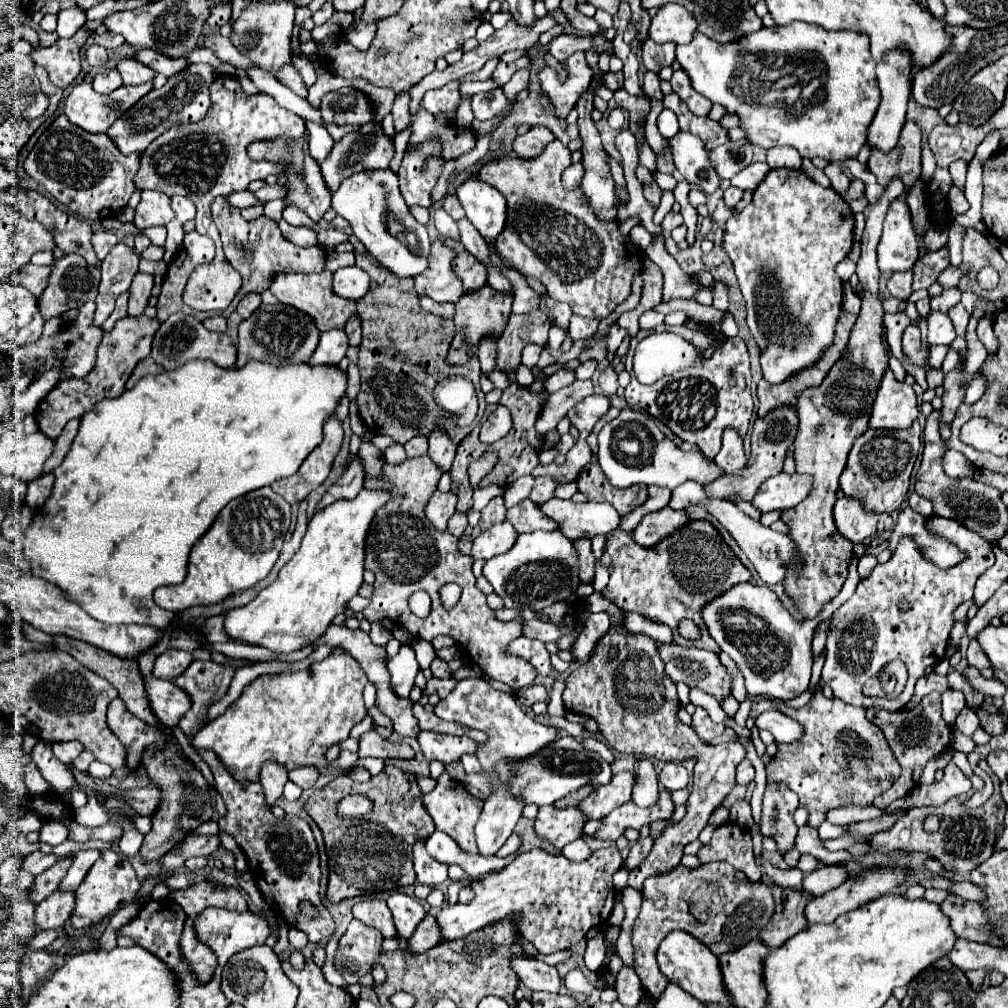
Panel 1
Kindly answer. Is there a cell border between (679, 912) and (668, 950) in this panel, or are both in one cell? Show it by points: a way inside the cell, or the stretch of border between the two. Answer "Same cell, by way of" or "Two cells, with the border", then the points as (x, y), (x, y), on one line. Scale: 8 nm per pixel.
Two cells, with the border (669, 978), (666, 978), (661, 973), (661, 969), (658, 966), (657, 951), (661, 941), (671, 931), (678, 930), (686, 931), (700, 941)

